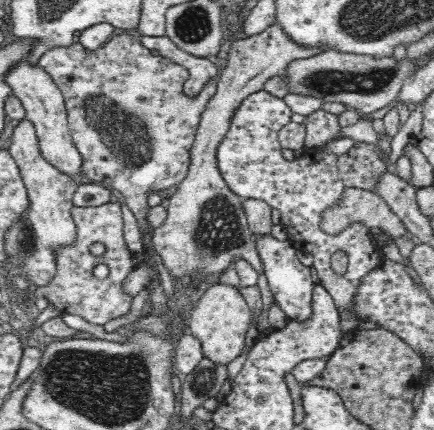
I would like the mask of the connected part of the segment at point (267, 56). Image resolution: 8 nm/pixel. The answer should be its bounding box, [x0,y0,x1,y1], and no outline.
[153,21,330,287]

